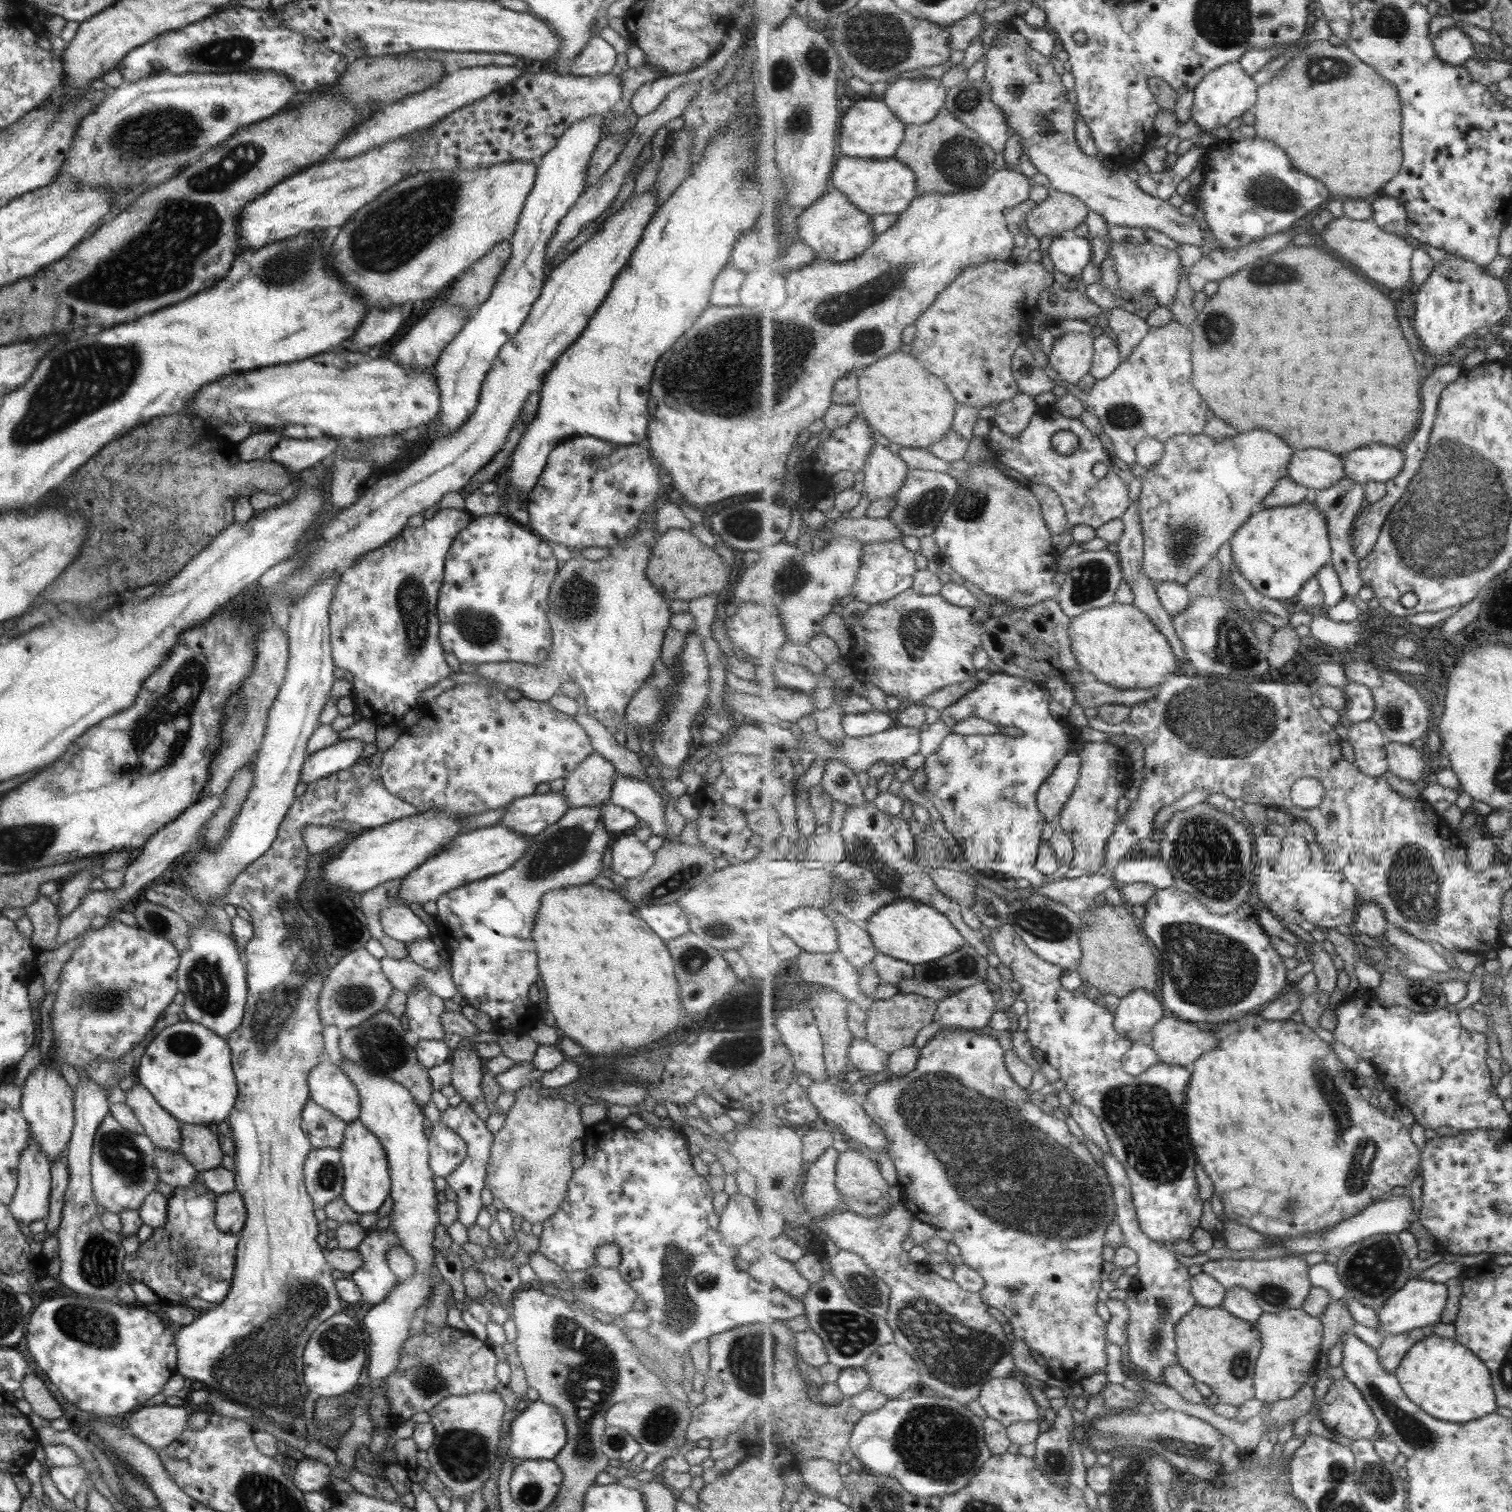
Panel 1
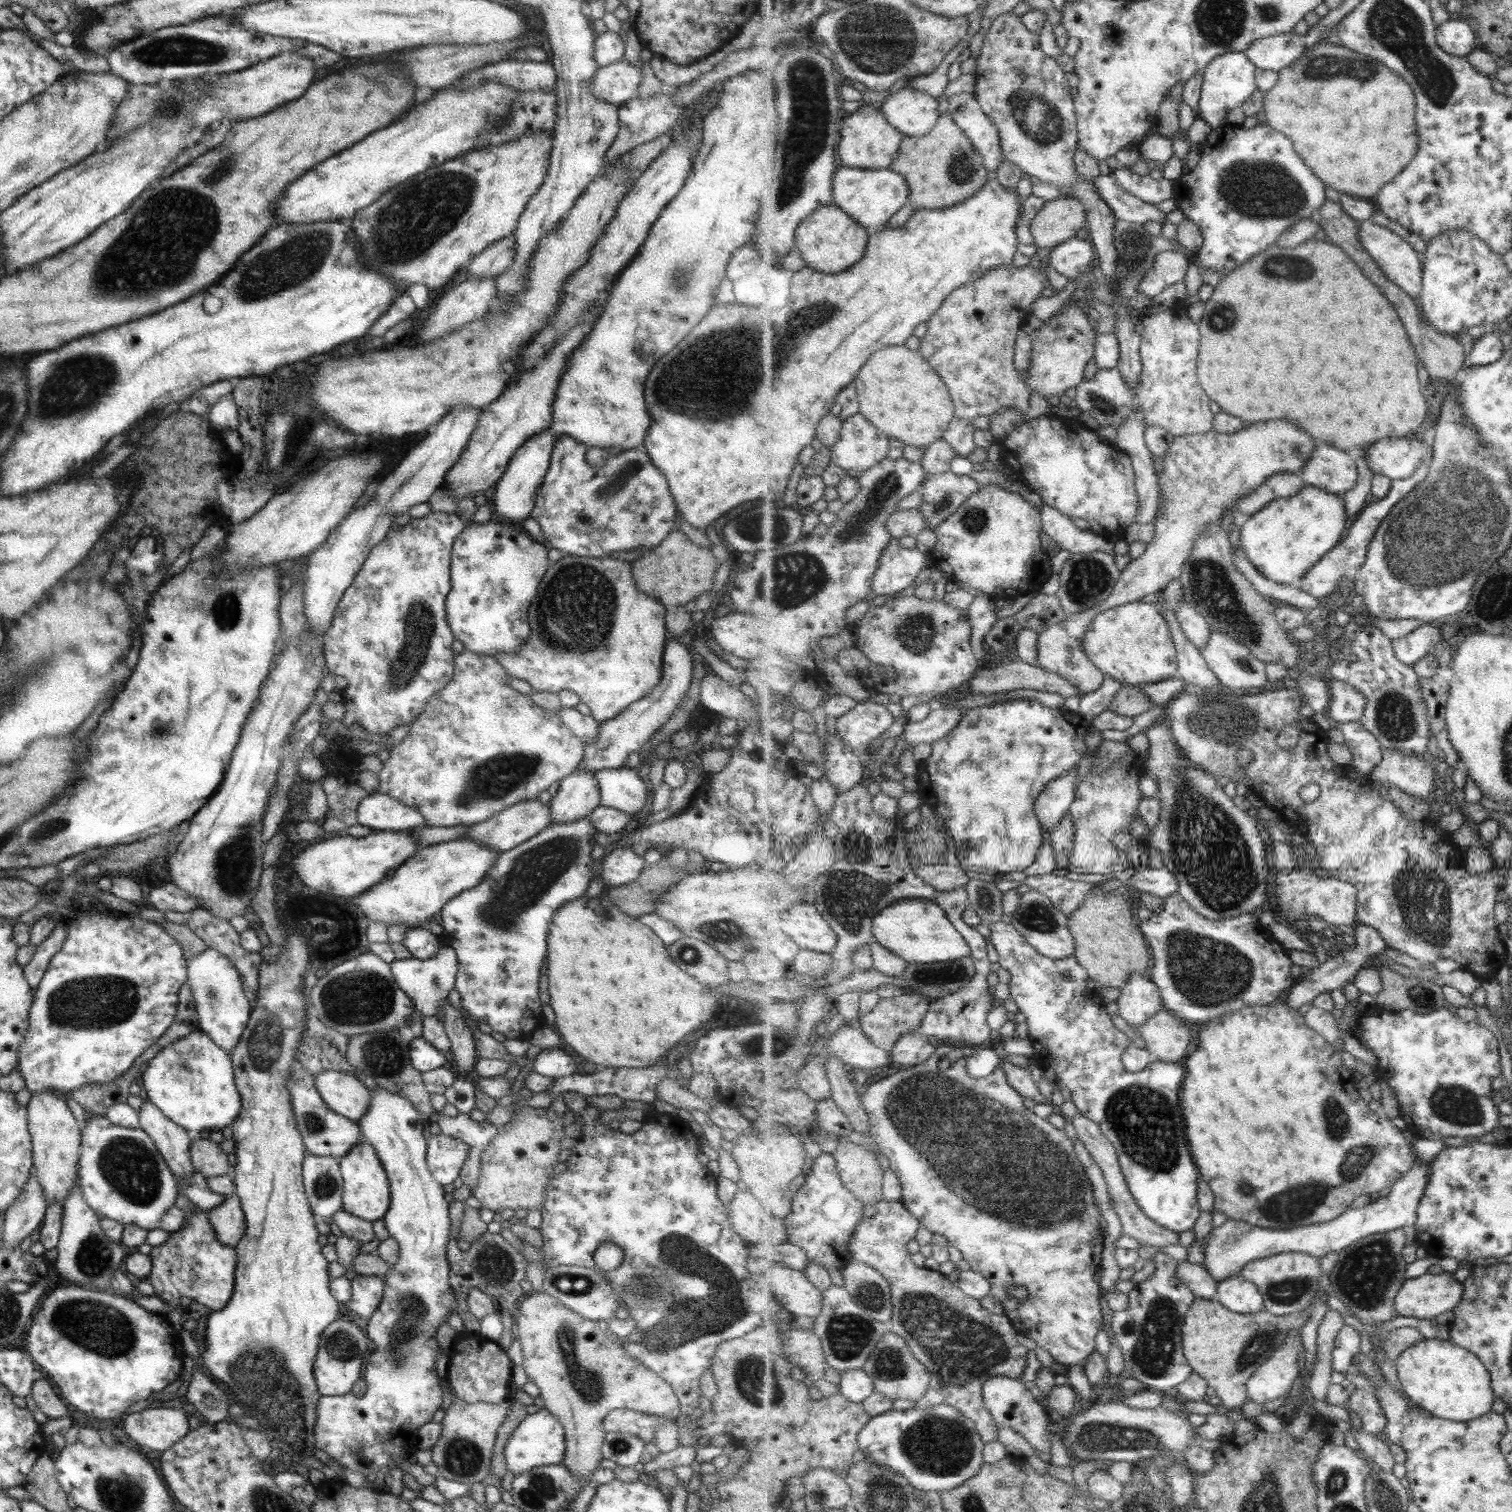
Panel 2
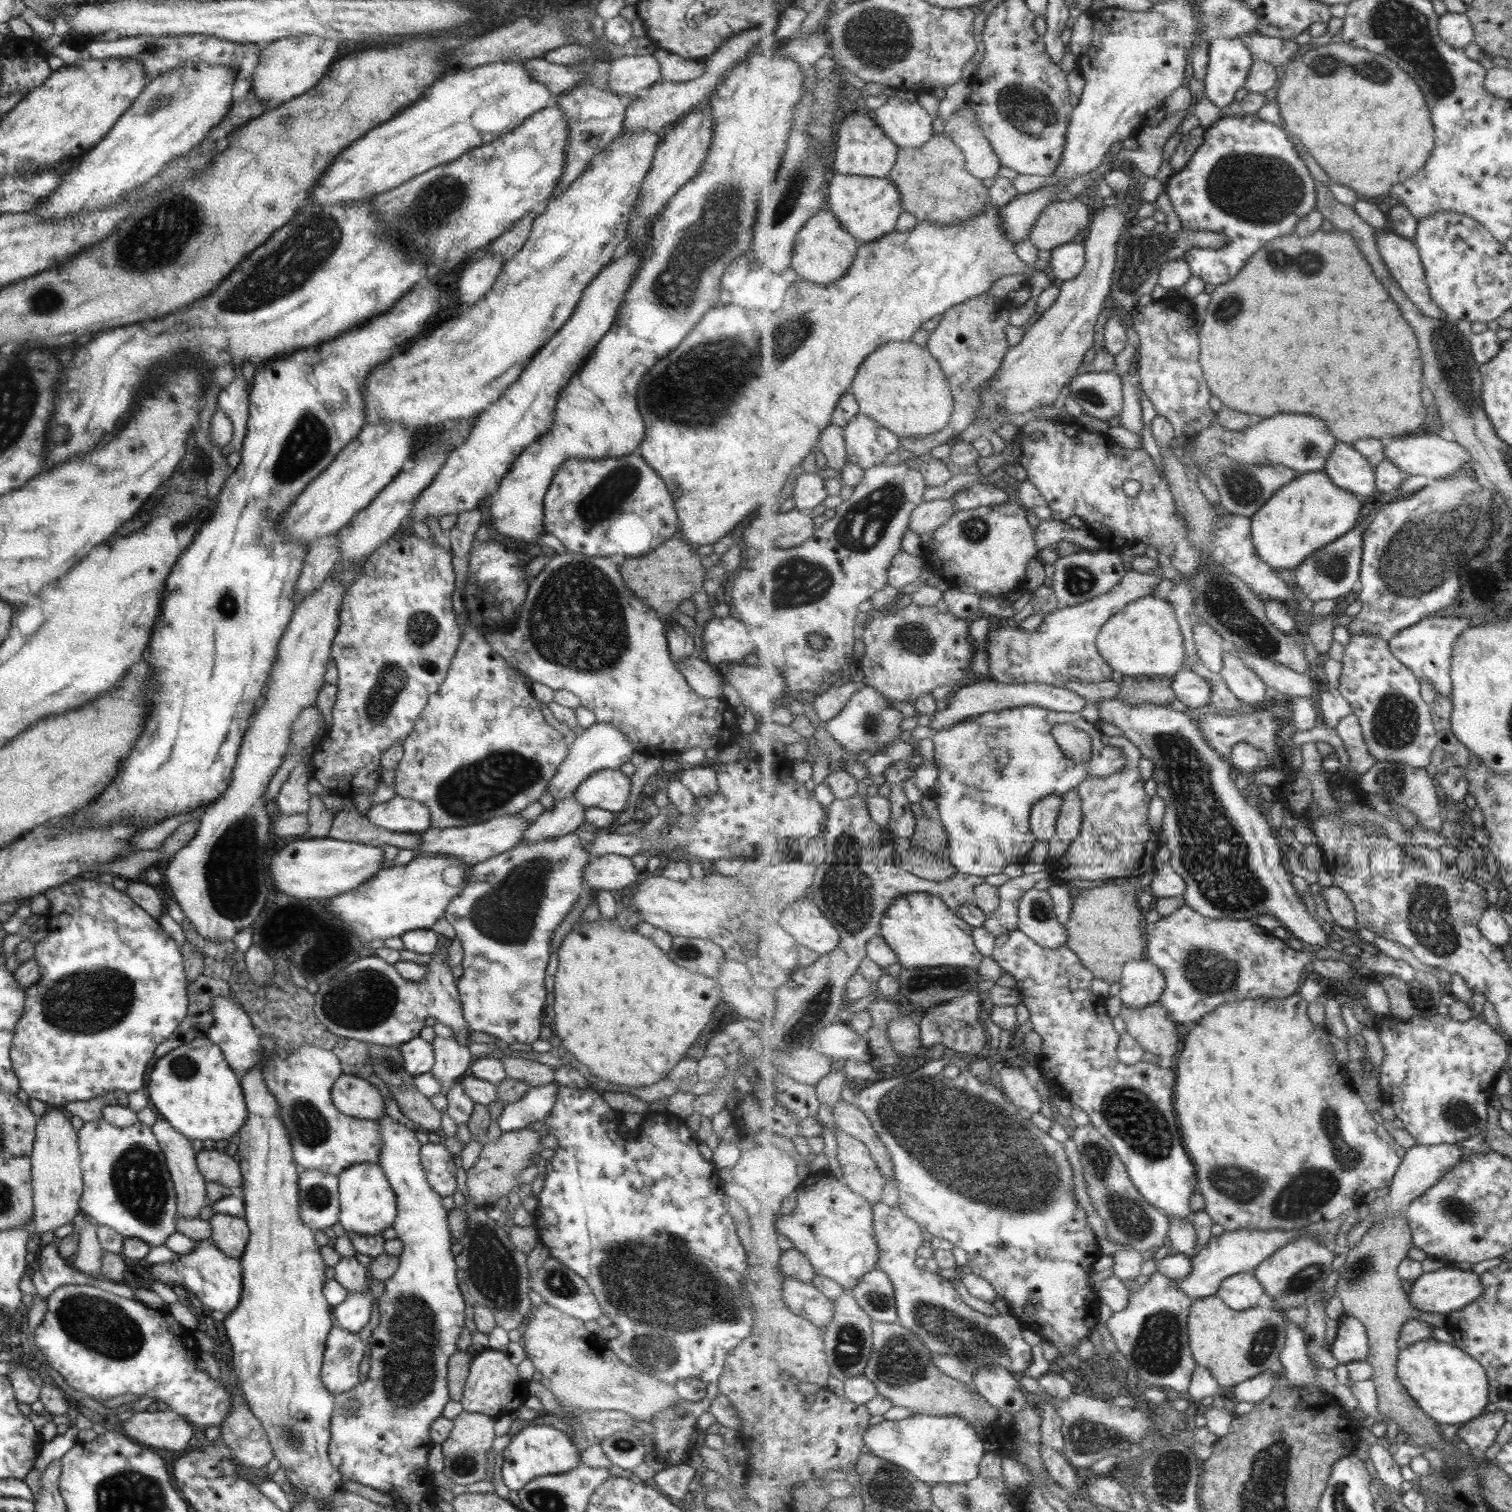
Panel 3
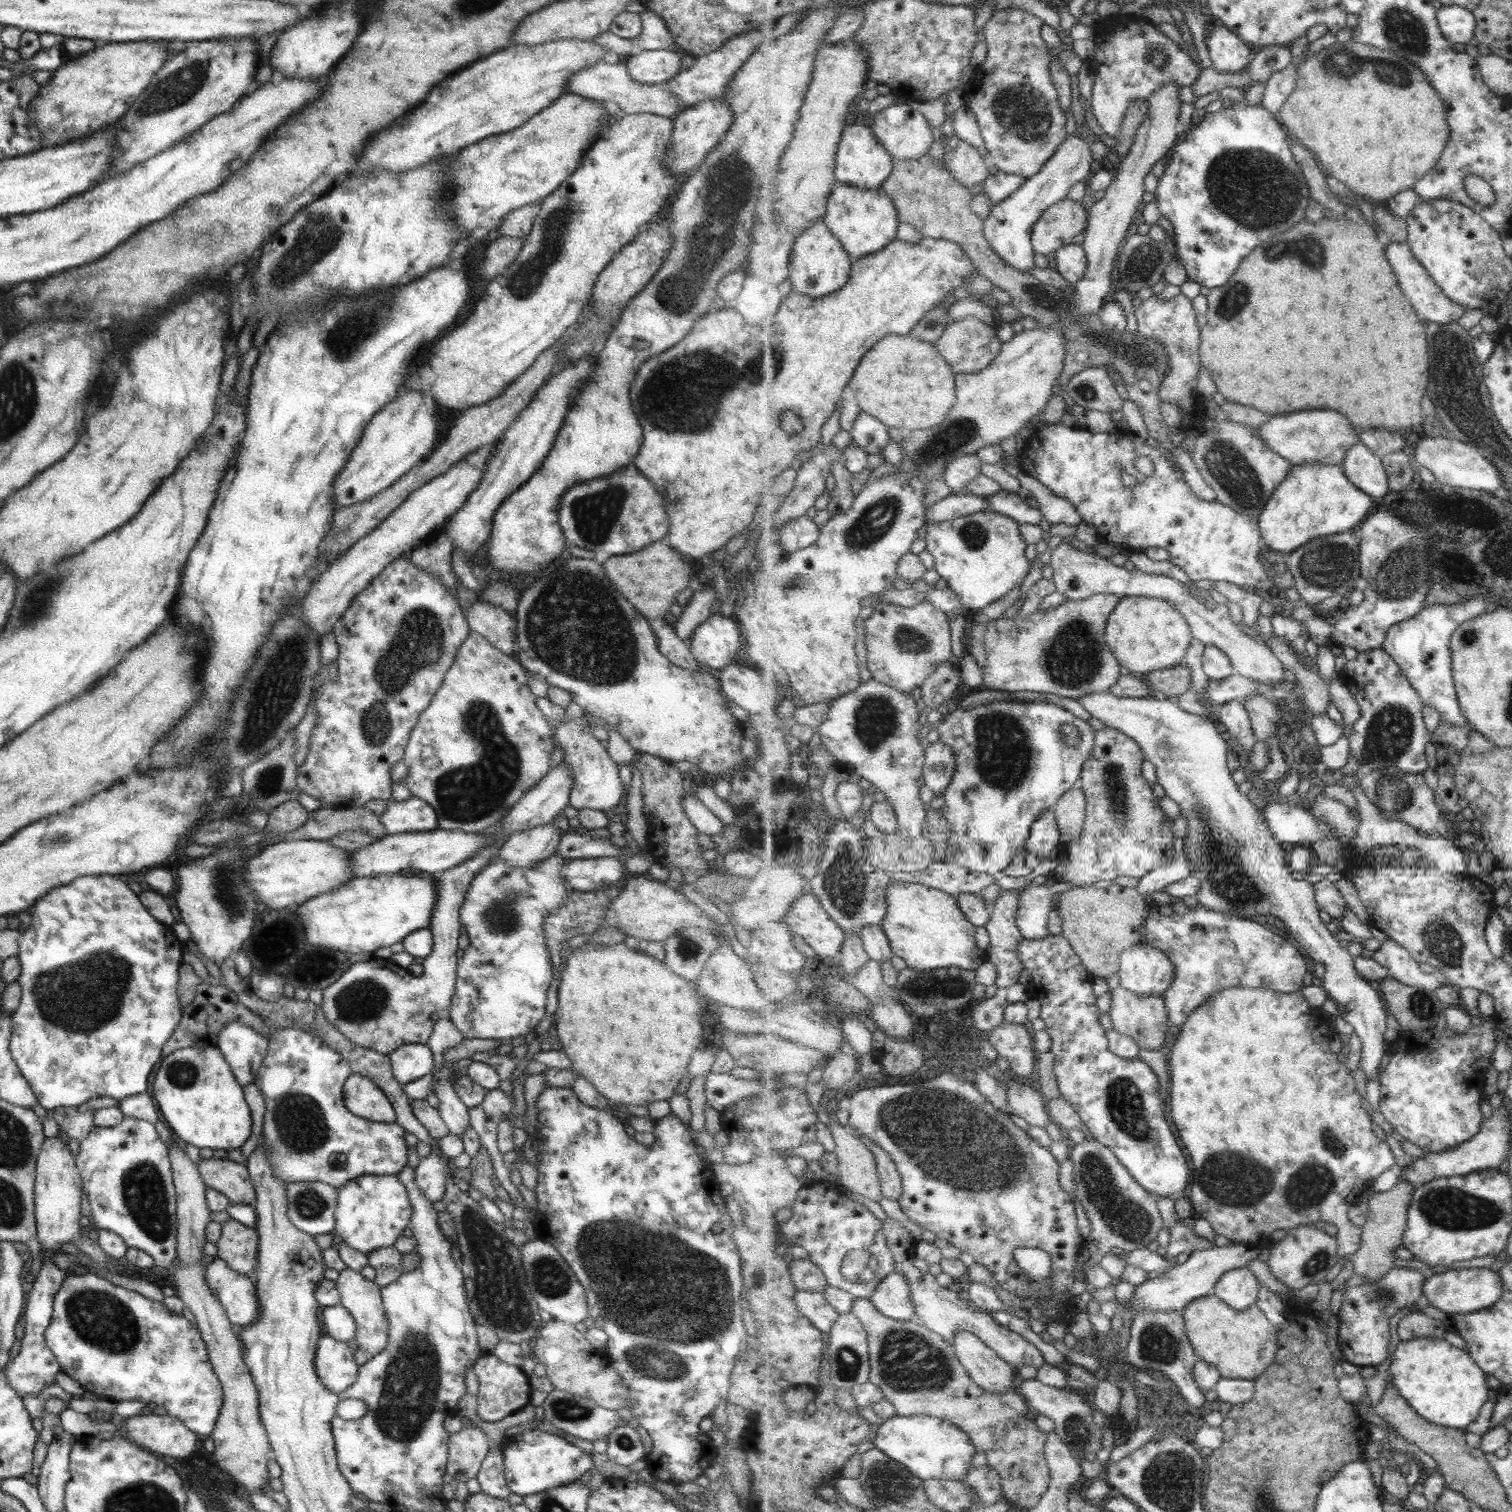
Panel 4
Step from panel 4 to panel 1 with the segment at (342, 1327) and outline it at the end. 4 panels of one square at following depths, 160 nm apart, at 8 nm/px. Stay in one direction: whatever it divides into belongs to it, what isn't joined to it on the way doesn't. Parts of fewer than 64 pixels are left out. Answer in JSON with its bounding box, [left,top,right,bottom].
[351,1228,399,1304]

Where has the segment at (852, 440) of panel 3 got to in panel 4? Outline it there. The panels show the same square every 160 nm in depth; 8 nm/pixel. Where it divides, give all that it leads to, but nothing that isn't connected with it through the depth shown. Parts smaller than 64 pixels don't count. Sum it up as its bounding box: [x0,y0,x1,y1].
[849,410,892,454]

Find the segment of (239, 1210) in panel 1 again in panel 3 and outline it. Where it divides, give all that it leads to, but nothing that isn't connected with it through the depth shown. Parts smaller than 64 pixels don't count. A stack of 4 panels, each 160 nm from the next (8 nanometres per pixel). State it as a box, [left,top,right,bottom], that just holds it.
[208,1213,249,1260]

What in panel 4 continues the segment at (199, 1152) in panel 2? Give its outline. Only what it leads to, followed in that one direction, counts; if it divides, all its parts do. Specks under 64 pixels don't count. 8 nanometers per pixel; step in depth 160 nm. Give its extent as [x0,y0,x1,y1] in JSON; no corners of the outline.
[196,1157,255,1204]

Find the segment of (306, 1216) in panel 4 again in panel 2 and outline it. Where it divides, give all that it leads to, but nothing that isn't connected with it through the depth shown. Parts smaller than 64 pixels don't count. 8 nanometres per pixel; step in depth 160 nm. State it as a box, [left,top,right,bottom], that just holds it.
[301,1155,342,1220]

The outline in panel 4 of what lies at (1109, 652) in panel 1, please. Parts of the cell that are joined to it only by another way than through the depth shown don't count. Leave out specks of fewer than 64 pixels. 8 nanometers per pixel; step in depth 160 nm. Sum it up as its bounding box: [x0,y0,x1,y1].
[1106,596,1194,674]

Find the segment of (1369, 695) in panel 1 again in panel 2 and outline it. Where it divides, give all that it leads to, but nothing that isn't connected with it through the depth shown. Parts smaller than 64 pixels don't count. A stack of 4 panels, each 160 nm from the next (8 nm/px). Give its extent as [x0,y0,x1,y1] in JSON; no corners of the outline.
[1327,680,1366,725]

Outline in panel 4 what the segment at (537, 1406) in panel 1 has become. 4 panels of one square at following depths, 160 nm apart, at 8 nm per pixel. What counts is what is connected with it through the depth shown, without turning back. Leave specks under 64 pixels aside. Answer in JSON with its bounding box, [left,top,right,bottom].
[502,1428,592,1496]

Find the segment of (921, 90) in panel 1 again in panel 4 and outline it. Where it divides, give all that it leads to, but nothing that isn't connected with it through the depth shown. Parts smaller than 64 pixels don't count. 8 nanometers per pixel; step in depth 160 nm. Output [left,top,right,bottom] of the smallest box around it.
[870,101,936,161]

